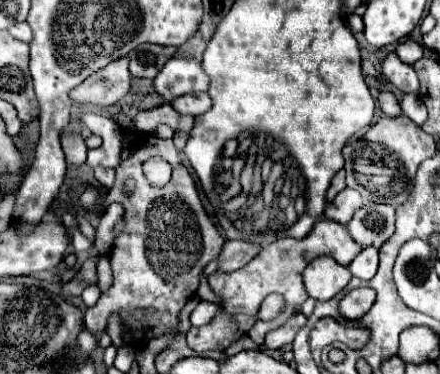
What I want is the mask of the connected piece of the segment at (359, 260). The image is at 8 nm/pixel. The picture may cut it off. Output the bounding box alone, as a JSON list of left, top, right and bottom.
[349,246,379,280]

